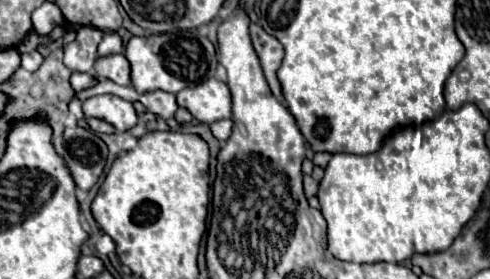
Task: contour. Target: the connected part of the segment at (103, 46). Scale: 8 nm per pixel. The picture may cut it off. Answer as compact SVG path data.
M105 33L103 41L99 43L99 57L109 57L123 51L123 41L117 33Z

